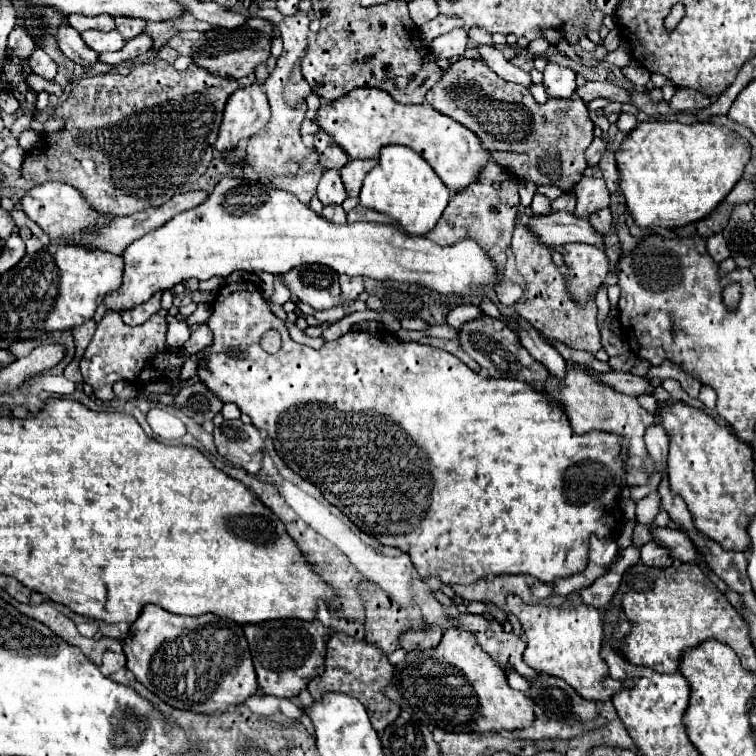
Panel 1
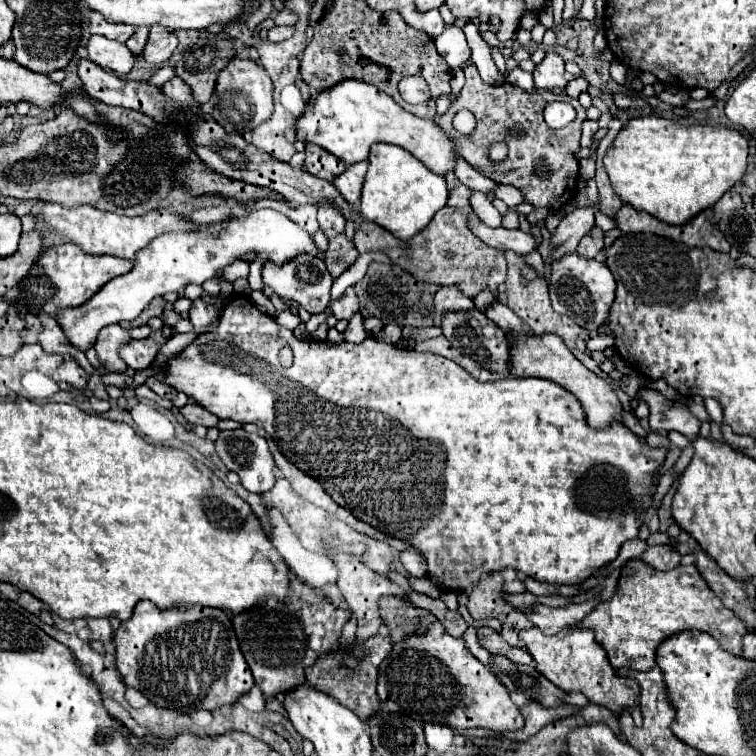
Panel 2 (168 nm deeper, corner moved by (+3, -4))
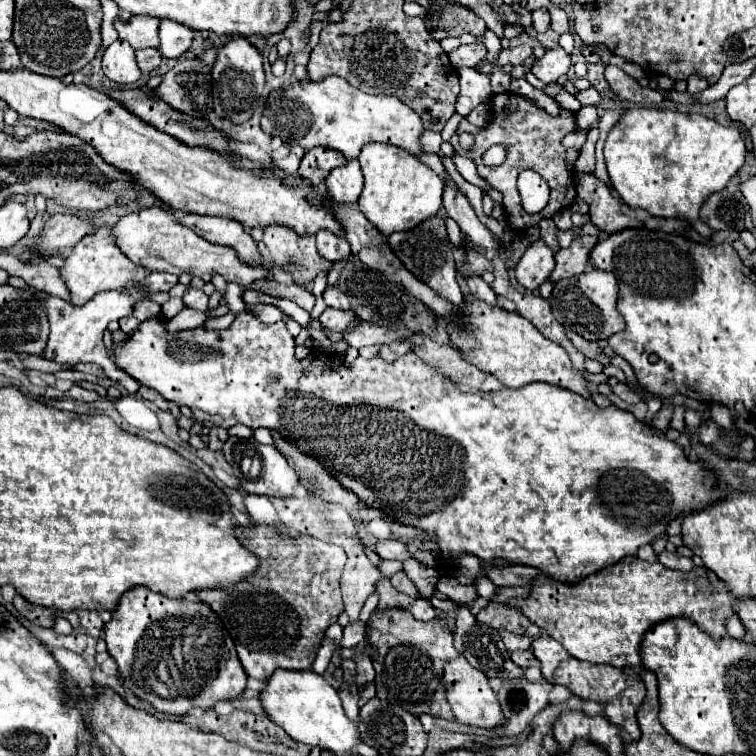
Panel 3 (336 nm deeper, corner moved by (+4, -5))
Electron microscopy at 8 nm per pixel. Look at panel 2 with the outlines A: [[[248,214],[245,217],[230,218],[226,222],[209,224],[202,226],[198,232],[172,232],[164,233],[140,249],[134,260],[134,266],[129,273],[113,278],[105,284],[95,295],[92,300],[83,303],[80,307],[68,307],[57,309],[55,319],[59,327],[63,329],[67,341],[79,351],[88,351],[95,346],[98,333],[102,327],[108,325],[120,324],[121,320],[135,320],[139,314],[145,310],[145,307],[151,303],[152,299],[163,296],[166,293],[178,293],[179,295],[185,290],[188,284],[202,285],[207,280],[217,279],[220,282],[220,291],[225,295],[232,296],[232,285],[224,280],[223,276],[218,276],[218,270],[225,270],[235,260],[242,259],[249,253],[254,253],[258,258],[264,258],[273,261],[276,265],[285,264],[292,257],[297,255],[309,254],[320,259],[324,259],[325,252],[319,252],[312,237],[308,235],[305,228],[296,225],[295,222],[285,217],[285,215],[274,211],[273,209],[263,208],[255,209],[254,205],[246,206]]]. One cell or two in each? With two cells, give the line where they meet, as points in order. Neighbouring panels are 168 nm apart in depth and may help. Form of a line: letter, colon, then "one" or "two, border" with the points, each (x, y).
A: one

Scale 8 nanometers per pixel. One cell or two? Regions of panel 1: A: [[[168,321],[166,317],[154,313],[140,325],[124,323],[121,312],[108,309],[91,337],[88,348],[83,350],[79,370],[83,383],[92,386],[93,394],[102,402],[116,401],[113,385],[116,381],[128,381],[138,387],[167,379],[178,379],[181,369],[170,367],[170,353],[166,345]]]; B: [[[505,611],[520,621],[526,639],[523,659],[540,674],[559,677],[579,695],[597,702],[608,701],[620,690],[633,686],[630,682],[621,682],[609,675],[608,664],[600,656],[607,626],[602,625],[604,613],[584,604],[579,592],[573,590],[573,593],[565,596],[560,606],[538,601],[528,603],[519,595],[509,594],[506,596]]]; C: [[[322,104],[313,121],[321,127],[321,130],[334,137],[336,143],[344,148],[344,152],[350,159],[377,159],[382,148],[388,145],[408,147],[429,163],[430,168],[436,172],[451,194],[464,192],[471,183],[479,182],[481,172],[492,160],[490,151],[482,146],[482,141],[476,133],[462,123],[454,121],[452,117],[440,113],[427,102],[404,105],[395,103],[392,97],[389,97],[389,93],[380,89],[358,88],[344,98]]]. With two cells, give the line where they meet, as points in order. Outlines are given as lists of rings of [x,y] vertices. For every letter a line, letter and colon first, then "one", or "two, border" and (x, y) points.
A: one
B: one
C: one

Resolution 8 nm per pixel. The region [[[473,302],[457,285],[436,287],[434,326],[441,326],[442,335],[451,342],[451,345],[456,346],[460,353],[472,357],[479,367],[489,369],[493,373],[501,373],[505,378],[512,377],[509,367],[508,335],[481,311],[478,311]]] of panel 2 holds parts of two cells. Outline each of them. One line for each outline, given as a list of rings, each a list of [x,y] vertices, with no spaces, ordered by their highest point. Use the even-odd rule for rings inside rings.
[[[443,285],[435,289],[434,307],[434,326],[440,326],[442,313],[450,311],[470,311],[474,309],[474,301],[466,297],[457,285]]]
[[[477,308],[470,311],[450,311],[442,313],[440,323],[442,335],[451,342],[452,346],[456,346],[460,353],[472,357],[479,367],[489,369],[493,373],[501,373],[506,377],[512,377],[509,367],[509,346],[508,335],[504,333],[498,325],[493,324],[481,311]]]

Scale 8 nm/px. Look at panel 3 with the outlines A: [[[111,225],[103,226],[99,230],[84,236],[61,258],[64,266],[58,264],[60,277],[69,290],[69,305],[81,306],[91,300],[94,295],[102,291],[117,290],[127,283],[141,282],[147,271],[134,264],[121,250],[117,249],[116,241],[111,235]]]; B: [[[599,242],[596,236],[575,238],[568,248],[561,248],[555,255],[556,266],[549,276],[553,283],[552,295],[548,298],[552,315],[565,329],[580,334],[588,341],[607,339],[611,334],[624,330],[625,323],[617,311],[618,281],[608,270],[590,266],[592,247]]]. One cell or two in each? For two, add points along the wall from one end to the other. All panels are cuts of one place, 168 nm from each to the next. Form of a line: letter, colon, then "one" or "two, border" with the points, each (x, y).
A: one
B: two, border (591, 267), (570, 277), (560, 278), (553, 283)

